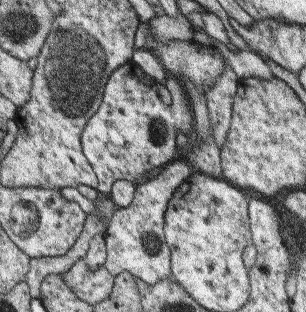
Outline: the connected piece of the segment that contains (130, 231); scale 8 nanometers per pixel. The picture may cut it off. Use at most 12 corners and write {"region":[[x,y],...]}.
{"region":[[169,162],[137,183],[104,233],[104,269],[173,278],[165,214],[195,173]]}

